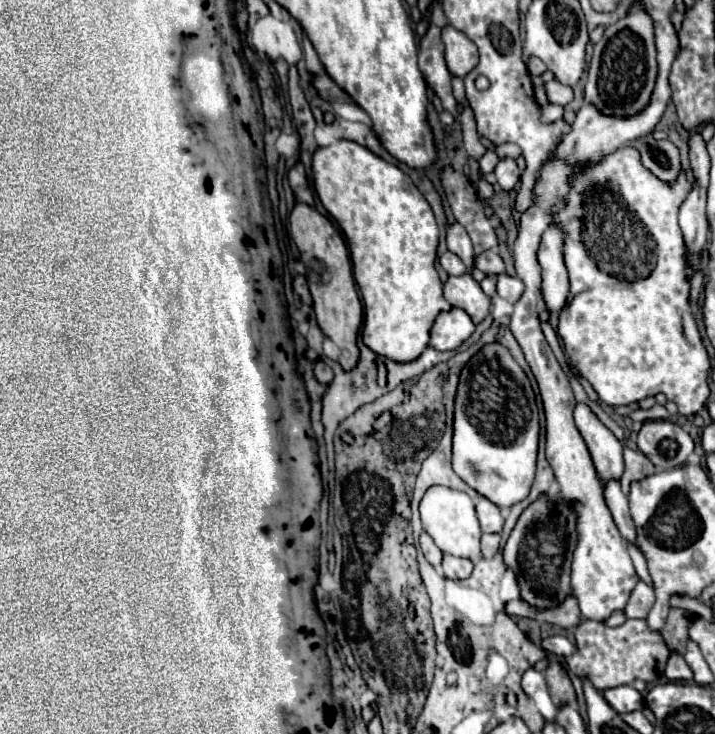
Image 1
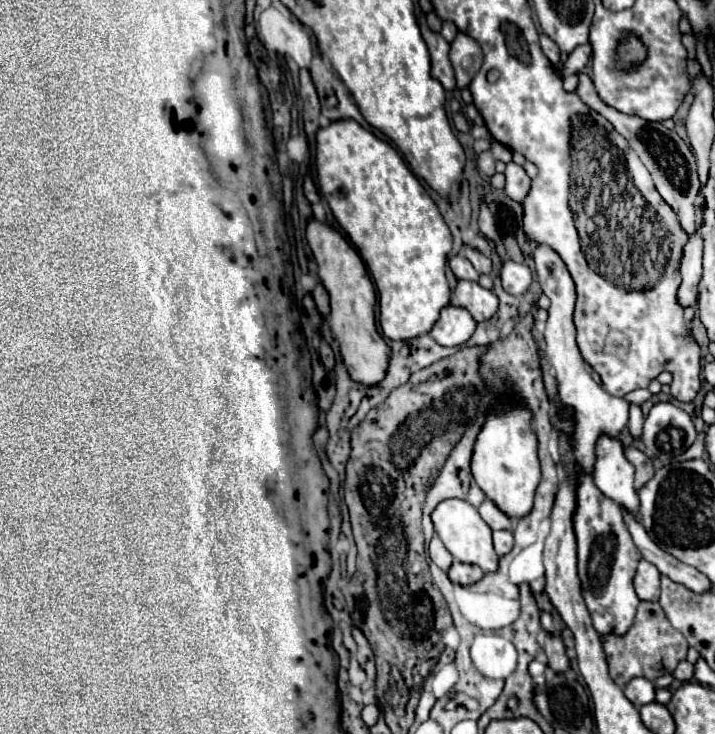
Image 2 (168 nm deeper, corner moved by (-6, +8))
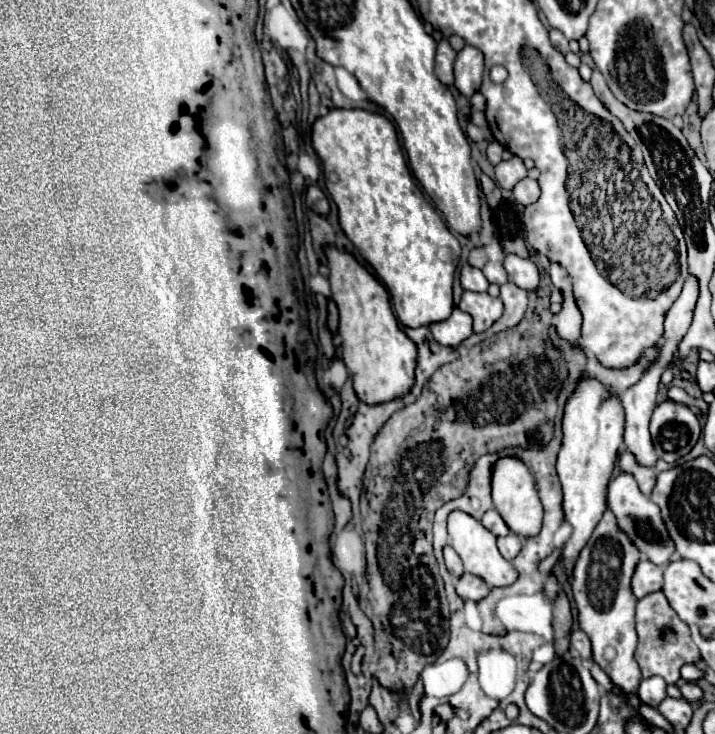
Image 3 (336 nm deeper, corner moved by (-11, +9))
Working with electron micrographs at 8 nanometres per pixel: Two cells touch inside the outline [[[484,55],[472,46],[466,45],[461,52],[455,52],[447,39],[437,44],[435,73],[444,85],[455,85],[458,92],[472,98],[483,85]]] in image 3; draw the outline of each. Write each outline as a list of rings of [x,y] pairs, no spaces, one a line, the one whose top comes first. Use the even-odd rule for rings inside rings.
[[[442,39],[437,44],[435,73],[438,80],[444,85],[455,85],[454,63],[456,61],[456,55],[457,52],[453,50],[447,39]]]
[[[466,45],[457,52],[454,63],[455,88],[466,98],[472,98],[483,85],[484,55],[472,46]]]

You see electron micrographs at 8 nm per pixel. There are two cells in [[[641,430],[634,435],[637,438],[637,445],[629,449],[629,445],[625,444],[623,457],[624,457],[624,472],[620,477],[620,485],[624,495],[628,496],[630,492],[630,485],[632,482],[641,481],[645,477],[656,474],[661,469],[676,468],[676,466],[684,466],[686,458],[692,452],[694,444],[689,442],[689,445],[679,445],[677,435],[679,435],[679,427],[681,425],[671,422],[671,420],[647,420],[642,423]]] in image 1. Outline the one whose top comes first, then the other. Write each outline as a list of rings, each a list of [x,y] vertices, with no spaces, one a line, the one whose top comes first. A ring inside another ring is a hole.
[[[664,419],[647,420],[642,424],[641,430],[634,435],[637,438],[635,449],[641,451],[658,470],[684,466],[694,444],[679,445],[677,435],[681,425]]]
[[[625,444],[623,457],[624,457],[624,472],[620,477],[620,485],[624,495],[628,496],[630,492],[630,485],[632,482],[641,481],[645,477],[656,474],[658,469],[641,451]]]

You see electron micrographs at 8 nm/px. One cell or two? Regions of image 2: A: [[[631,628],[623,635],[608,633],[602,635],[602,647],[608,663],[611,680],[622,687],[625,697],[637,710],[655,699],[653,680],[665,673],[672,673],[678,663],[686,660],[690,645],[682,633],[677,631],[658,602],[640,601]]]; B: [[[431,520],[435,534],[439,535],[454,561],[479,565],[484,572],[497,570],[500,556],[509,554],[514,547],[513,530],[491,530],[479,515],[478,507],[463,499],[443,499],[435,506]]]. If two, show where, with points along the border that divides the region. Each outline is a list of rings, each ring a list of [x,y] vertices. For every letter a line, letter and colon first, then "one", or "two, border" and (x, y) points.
A: two, border (652, 682), (648, 678), (633, 677), (623, 688)
B: two, border (492, 530), (492, 545), (499, 556)

